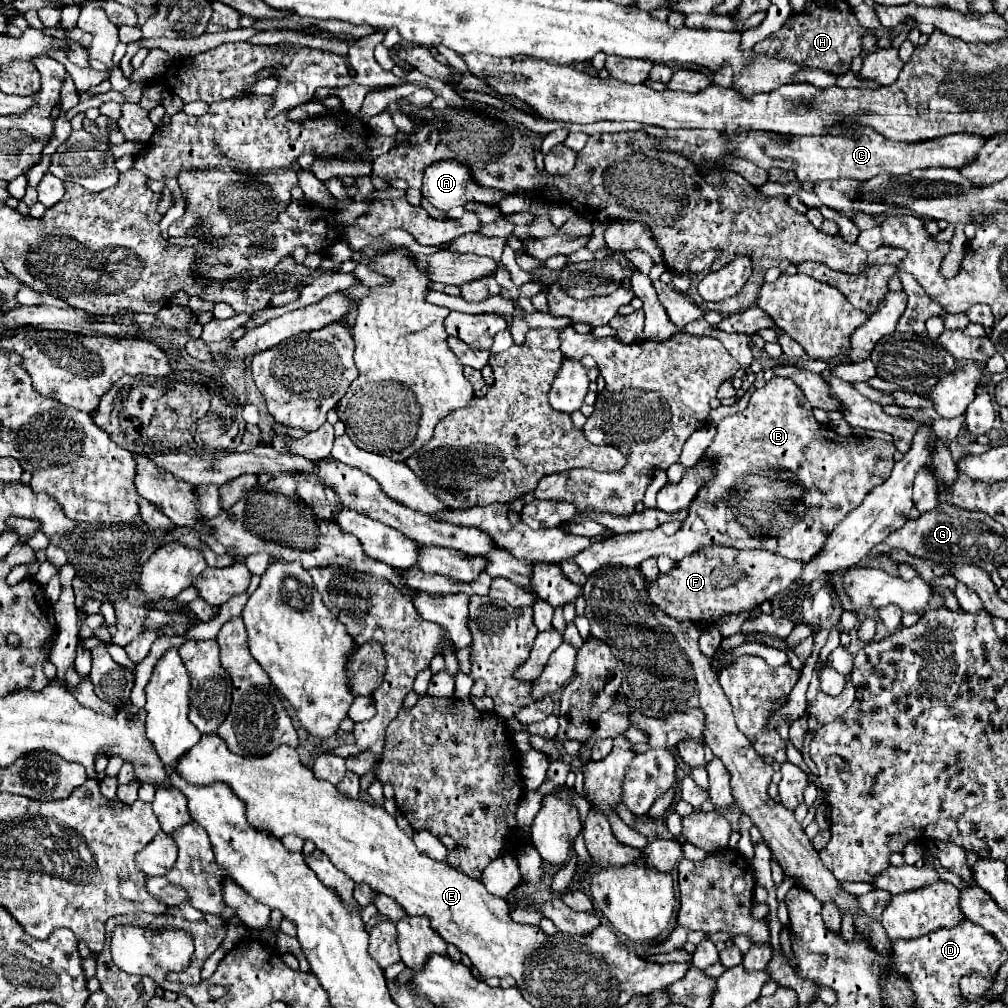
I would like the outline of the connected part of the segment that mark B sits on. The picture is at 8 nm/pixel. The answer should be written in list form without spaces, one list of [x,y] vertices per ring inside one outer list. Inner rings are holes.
[[[774,376],[770,382],[766,382],[764,388],[756,390],[750,396],[750,402],[744,412],[728,416],[716,426],[716,438],[704,454],[704,458],[708,460],[718,460],[714,468],[716,478],[702,486],[702,490],[688,508],[688,518],[682,522],[682,528],[676,534],[666,536],[660,528],[636,534],[616,534],[614,538],[596,542],[588,550],[576,554],[574,562],[580,566],[580,570],[584,570],[586,576],[590,576],[602,566],[638,568],[646,558],[658,558],[660,554],[666,554],[674,562],[680,562],[680,558],[708,546],[730,546],[738,550],[764,548],[790,560],[808,562],[814,558],[814,554],[820,552],[820,546],[826,542],[834,526],[854,508],[858,508],[864,496],[874,486],[882,484],[888,478],[894,464],[894,452],[894,442],[884,442],[880,438],[842,438],[830,426],[824,426],[814,418],[812,406],[808,406],[802,390],[792,380]],[[752,464],[760,464],[760,468],[754,472]],[[746,510],[760,510],[756,522],[748,522],[752,518],[746,518]],[[774,510],[778,510],[780,520],[774,518]]]

